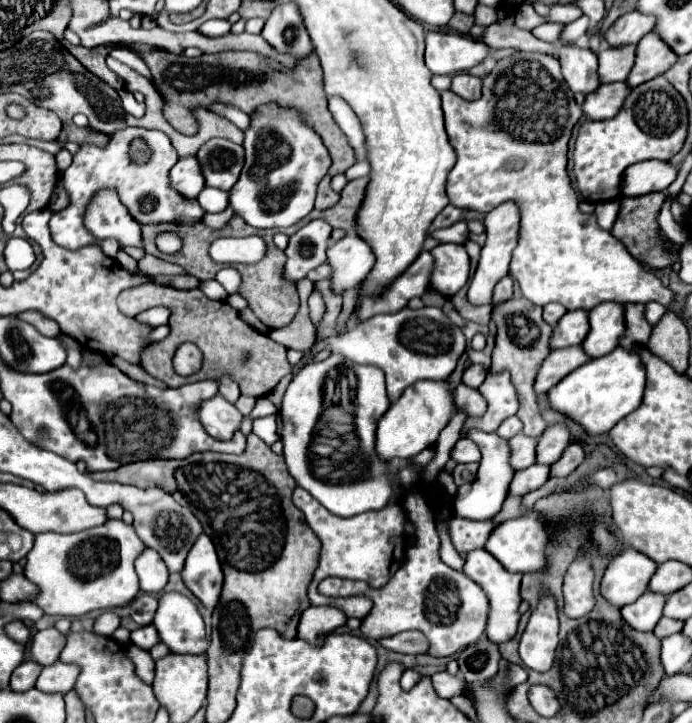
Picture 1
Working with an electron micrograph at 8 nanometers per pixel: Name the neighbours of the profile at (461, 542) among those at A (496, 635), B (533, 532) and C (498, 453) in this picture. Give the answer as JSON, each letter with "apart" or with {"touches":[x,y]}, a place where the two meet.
{"A":{"touches":[471,549]},"B":{"touches":[488,536]},"C":{"touches":[469,519]}}

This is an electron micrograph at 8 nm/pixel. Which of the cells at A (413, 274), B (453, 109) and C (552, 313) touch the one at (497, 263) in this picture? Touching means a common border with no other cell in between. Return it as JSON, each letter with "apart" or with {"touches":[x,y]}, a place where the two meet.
{"A":"apart","B":{"touches":[519,227]},"C":"apart"}

